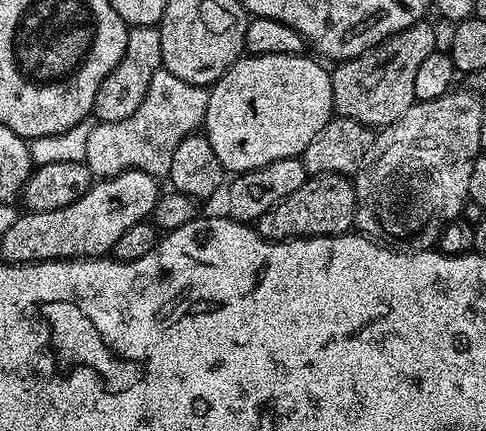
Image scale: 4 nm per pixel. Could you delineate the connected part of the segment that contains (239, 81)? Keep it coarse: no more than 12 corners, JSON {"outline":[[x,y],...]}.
{"outline":[[240,57],[210,88],[224,172],[303,150],[333,117],[331,71]]}

